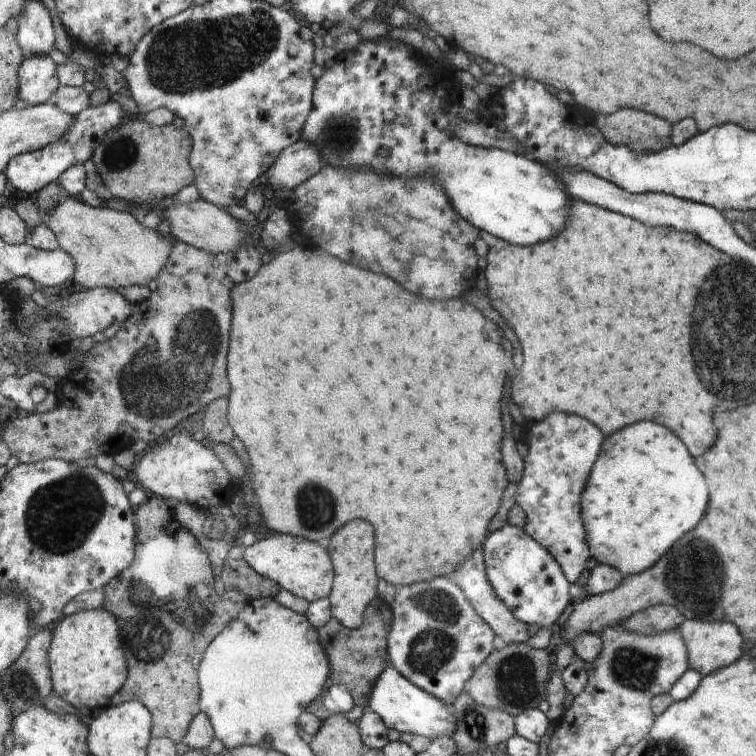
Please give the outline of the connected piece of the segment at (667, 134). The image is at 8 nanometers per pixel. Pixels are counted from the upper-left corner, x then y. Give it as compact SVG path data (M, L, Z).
M622 108L618 114L596 114L595 122L614 146L629 146L636 154L660 152L673 145L672 126L640 110Z

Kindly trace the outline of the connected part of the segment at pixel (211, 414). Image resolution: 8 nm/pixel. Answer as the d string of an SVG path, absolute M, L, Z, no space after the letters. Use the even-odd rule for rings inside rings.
M218 398L214 404L211 403L207 407L206 416L203 417L200 425L208 443L230 444L234 448L234 452L240 456L240 460L244 464L248 464L248 456L246 456L244 444L234 436L232 428L228 426L226 406L228 406L228 398Z

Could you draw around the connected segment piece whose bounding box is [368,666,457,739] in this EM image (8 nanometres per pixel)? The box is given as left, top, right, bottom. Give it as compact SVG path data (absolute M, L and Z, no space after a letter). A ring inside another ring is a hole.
M391 666L382 676L382 682L378 682L373 690L374 698L370 698L368 711L374 711L388 729L394 728L398 732L422 735L430 739L452 736L457 729L457 717L453 713L452 705L434 698L434 695L411 683L405 675Z

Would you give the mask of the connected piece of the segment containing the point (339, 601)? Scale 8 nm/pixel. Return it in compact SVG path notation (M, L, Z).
M354 520L338 530L334 538L330 538L326 550L332 555L333 570L336 578L333 590L329 594L331 614L347 629L357 629L362 626L366 606L376 596L376 572L374 572L374 530L366 520Z

